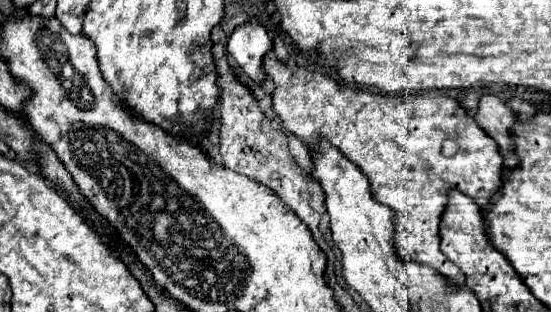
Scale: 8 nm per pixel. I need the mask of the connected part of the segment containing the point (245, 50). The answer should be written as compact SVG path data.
M257 17L241 23L233 35L229 37L227 51L235 57L235 61L241 65L241 69L257 83L265 79L263 73L263 57L267 51L273 49L273 43L267 35L267 29L259 23Z

